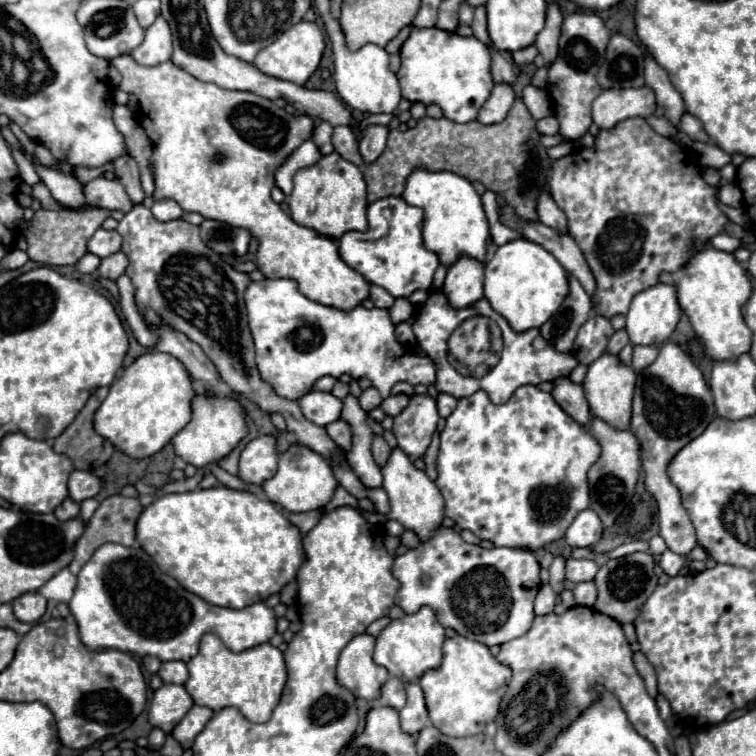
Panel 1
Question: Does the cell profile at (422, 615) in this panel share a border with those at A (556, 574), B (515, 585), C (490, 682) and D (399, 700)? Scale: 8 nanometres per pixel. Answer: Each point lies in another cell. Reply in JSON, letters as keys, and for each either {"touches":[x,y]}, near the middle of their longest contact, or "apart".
{"A":"apart","B":{"touches":[433,611]},"C":{"touches":[439,664]},"D":{"touches":[399,678]}}

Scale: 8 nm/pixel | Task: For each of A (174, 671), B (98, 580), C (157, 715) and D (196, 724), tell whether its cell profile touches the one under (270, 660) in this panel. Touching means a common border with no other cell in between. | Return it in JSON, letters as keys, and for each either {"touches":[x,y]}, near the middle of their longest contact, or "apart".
{"A":{"touches":[188,673]},"B":{"touches":[224,644]},"C":{"touches":[189,694]},"D":{"touches":[205,707]}}

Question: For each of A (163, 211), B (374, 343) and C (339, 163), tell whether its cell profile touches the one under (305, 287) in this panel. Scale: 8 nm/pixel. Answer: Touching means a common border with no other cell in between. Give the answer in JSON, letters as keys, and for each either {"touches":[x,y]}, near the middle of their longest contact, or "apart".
{"A":{"touches":[172,199]},"B":{"touches":[312,299]},"C":{"touches":[311,228]}}

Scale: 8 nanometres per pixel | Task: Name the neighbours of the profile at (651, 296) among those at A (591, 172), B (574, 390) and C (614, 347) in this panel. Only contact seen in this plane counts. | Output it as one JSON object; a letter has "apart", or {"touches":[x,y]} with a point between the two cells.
{"A":{"touches":[638,293]},"B":"apart","C":{"touches":[627,335]}}

